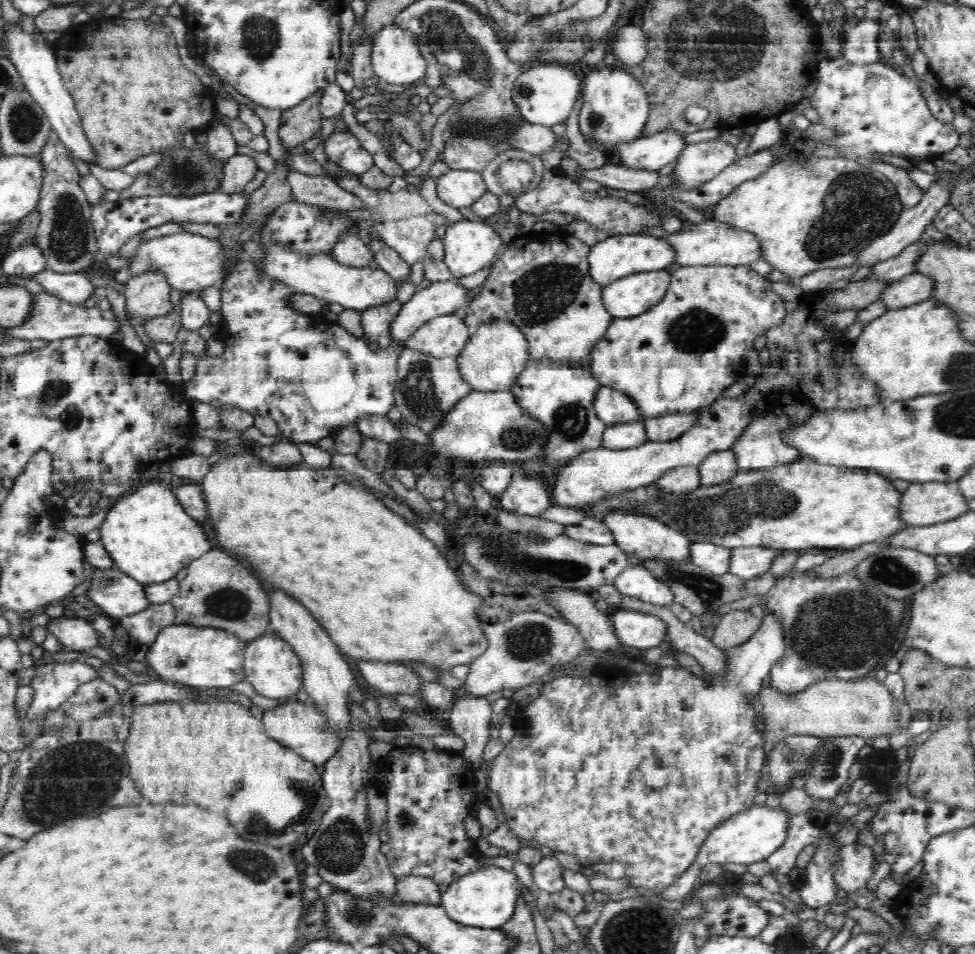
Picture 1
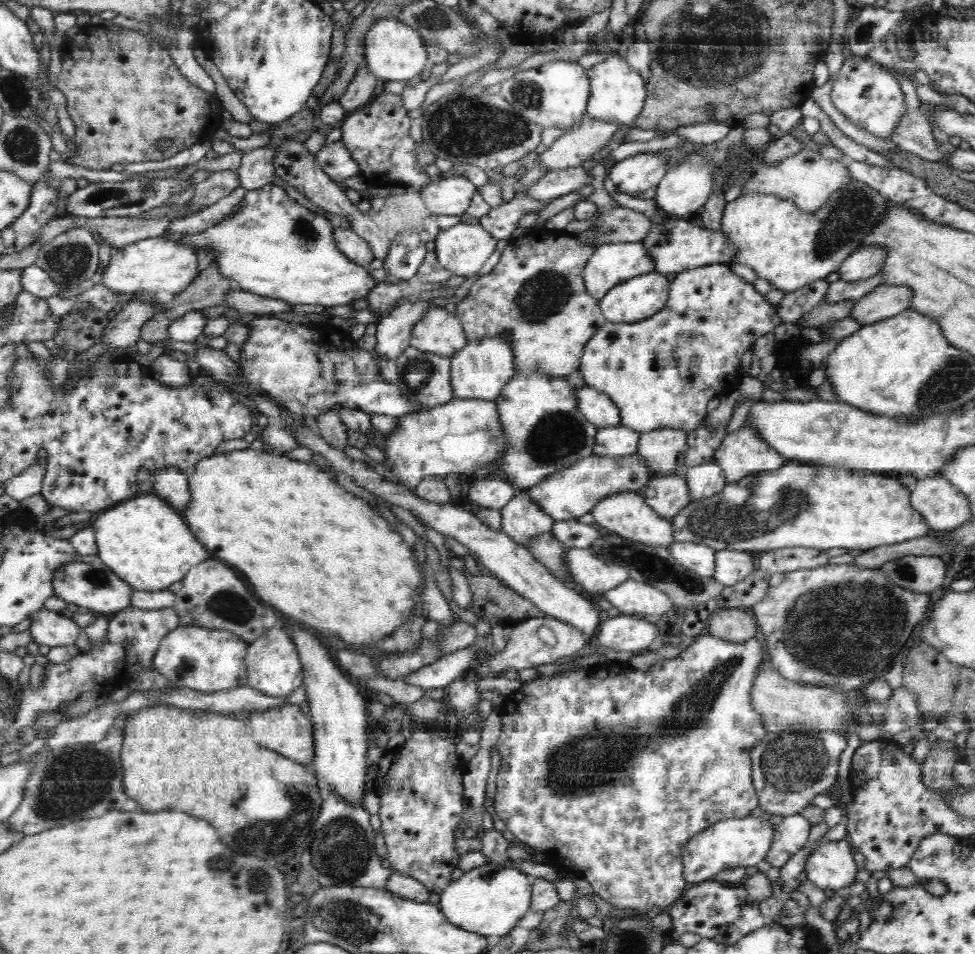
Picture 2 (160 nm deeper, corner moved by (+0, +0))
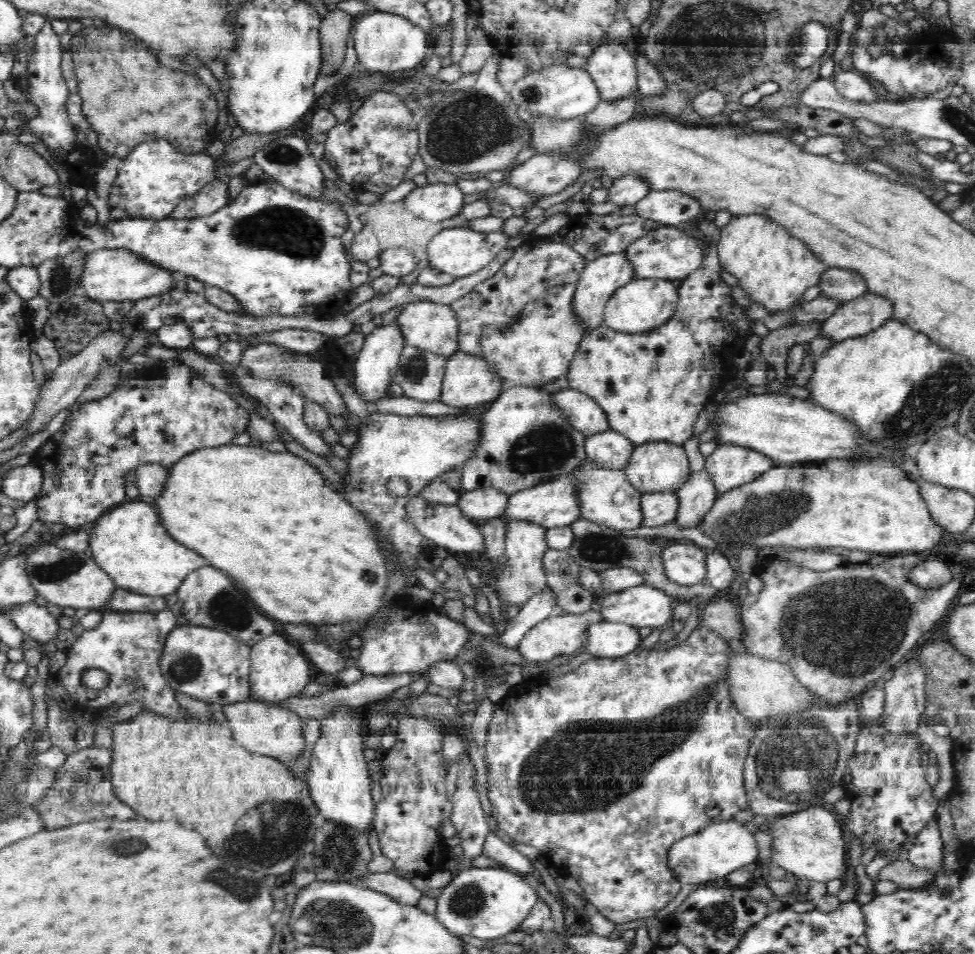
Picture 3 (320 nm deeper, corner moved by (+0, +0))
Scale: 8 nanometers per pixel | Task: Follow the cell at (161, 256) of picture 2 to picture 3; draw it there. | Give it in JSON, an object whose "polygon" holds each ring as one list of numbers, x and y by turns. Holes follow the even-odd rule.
{"polygon":[[102,249,89,253,85,258,79,286,84,288,90,300,106,303,107,301,136,301,142,298,160,295,174,288,178,275,172,270,164,270,154,262,148,262,143,255,126,249]]}

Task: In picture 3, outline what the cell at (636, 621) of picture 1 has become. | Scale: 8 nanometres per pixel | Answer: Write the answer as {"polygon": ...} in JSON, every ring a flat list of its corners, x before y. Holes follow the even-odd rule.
{"polygon":[[599,620,589,626,587,643,582,649,593,656,619,658,640,648,638,628,624,622]]}

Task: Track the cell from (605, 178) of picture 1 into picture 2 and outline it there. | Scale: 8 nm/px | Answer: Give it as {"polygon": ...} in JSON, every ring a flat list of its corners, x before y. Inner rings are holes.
{"polygon":[[570,167,566,168,565,170,562,171,557,171,557,172,550,172,544,174,542,178,540,178,537,182,534,182,534,184,530,184,530,186,527,187,522,187,522,186,517,186,516,190,522,190,522,188,526,188,526,192,528,194,528,199,536,199,540,201,550,201,551,199,556,199,557,197,561,197,563,195,570,194,574,191,578,191,582,186,584,185,590,185,592,184,592,173,588,173,586,170,584,170,584,167]]}

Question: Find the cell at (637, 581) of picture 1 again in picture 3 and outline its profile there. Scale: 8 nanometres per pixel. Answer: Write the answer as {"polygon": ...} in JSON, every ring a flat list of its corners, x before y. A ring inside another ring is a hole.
{"polygon":[[648,582,624,590,609,592,599,598,601,620,624,622,636,628,661,628,672,619,675,600]]}

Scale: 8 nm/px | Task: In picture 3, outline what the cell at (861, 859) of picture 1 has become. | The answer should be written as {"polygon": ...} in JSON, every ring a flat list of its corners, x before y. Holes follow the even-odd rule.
{"polygon":[[812,807,799,813,788,813,774,817,773,823,764,825,772,834,771,862,782,866,786,872,795,874,805,880,828,882,840,879,846,870,844,859,843,827,836,820,836,812,828,811,824,807]]}

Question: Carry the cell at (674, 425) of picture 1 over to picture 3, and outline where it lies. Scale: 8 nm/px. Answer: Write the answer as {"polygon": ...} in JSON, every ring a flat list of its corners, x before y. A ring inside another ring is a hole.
{"polygon":[[650,442,635,448,628,464,623,468,628,482,640,491,648,492,678,492,688,476,691,474,688,467,688,457,682,445,670,442]]}

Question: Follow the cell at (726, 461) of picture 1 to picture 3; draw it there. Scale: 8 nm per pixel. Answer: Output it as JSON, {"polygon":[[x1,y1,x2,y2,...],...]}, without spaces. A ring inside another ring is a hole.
{"polygon":[[707,470,694,471,677,492,678,510,674,522,680,528,696,528,717,498,715,482]]}

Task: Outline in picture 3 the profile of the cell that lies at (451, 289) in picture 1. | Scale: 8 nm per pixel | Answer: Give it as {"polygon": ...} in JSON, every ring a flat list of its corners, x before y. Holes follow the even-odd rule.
{"polygon":[[397,321,377,326,365,336,363,347,353,362,353,370,355,371,355,392,364,400,366,406,371,407,372,402,387,396,386,390,392,384,405,343,405,337]]}

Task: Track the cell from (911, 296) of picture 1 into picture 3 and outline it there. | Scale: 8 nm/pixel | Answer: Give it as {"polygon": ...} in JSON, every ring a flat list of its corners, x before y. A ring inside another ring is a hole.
{"polygon":[[866,292,863,296,845,303,823,320,818,335,838,344,848,338,868,334,890,320,895,304,880,294]]}

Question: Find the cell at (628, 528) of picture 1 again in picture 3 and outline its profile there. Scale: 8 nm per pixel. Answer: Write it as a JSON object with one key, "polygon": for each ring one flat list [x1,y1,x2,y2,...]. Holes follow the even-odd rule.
{"polygon":[[585,461,573,474,577,476,582,519,595,522,598,525,606,525,619,531,632,530,642,526,642,494,628,482,623,470,603,469,590,461]]}

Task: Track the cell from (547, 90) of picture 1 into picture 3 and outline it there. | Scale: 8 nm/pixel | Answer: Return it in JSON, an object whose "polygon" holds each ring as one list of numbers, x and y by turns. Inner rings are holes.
{"polygon":[[553,63,552,66,533,70,532,74,517,80,509,92,513,104,523,114,554,117,556,120,571,120,592,112,601,101,594,79,582,66,570,67,566,63]]}

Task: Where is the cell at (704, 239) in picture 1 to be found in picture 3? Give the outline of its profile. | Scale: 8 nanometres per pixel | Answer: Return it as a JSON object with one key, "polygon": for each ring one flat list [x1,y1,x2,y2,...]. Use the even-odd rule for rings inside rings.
{"polygon":[[660,225,649,231,644,238,640,238,629,248,626,248,627,258,634,263,635,278,660,278,662,280,672,281,674,279,686,278,692,274,692,270,700,268,702,260,705,260,703,254,707,250,692,239,694,230,687,225,669,226]]}

